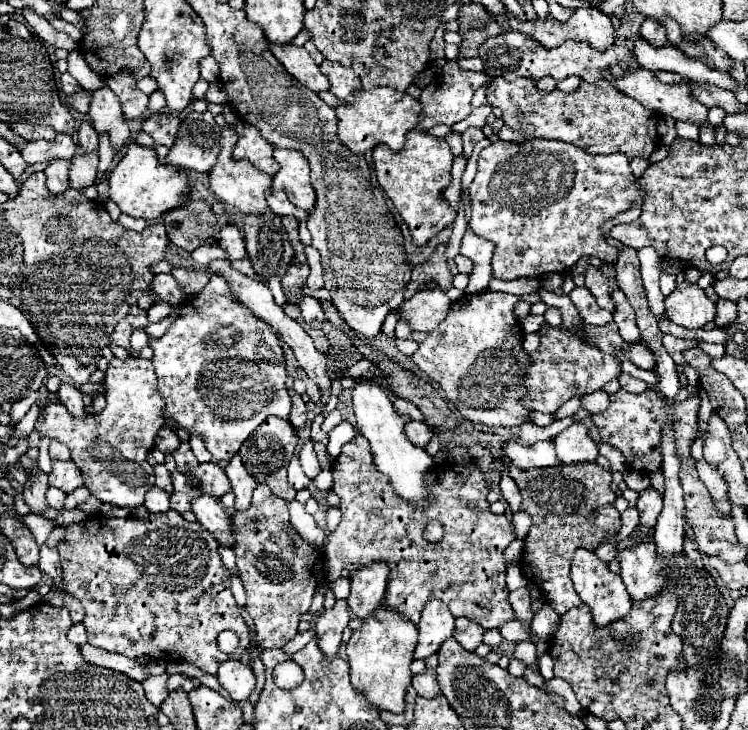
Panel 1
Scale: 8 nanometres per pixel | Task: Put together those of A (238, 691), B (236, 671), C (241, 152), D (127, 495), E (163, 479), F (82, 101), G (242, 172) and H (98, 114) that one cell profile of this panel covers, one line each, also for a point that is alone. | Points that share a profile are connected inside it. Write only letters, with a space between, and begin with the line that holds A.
A B
C
D
E
F
G
H

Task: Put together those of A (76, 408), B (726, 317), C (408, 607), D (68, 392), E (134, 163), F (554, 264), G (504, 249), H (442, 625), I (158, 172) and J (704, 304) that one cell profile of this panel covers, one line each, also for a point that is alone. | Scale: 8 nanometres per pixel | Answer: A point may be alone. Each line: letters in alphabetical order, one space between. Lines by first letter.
A D
B
C
E I
F G
H
J

